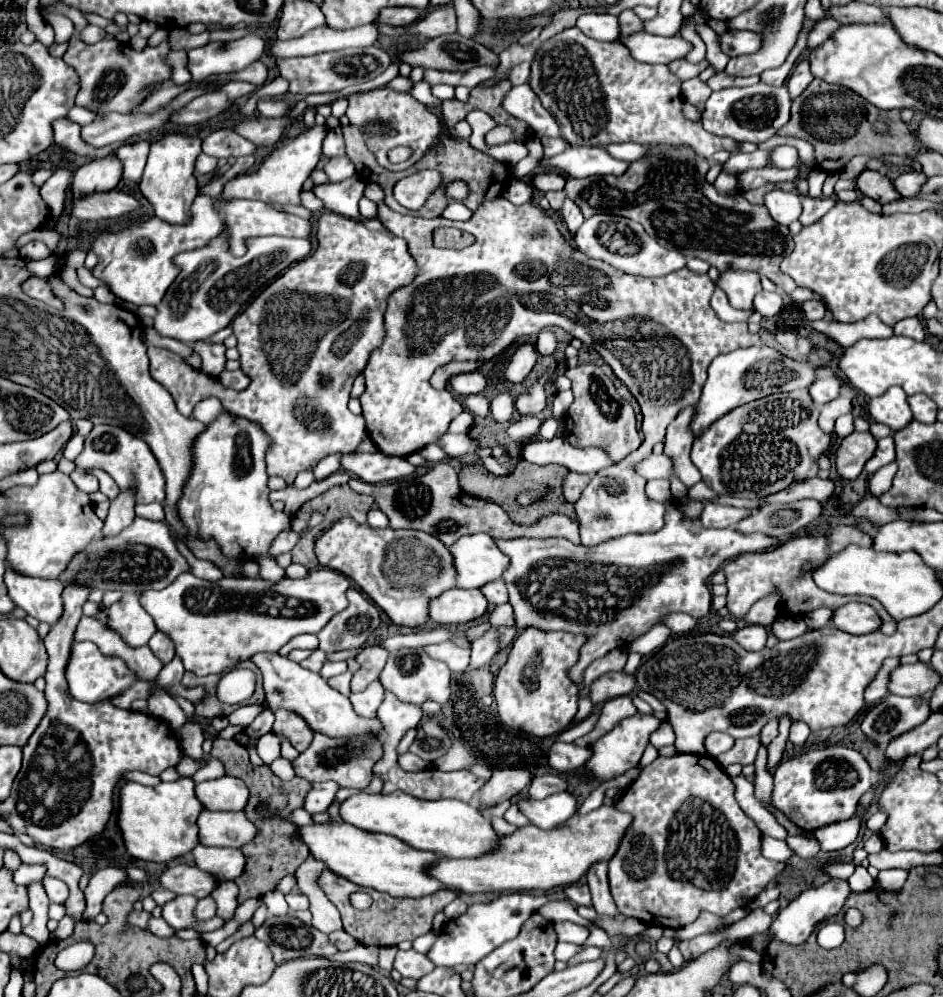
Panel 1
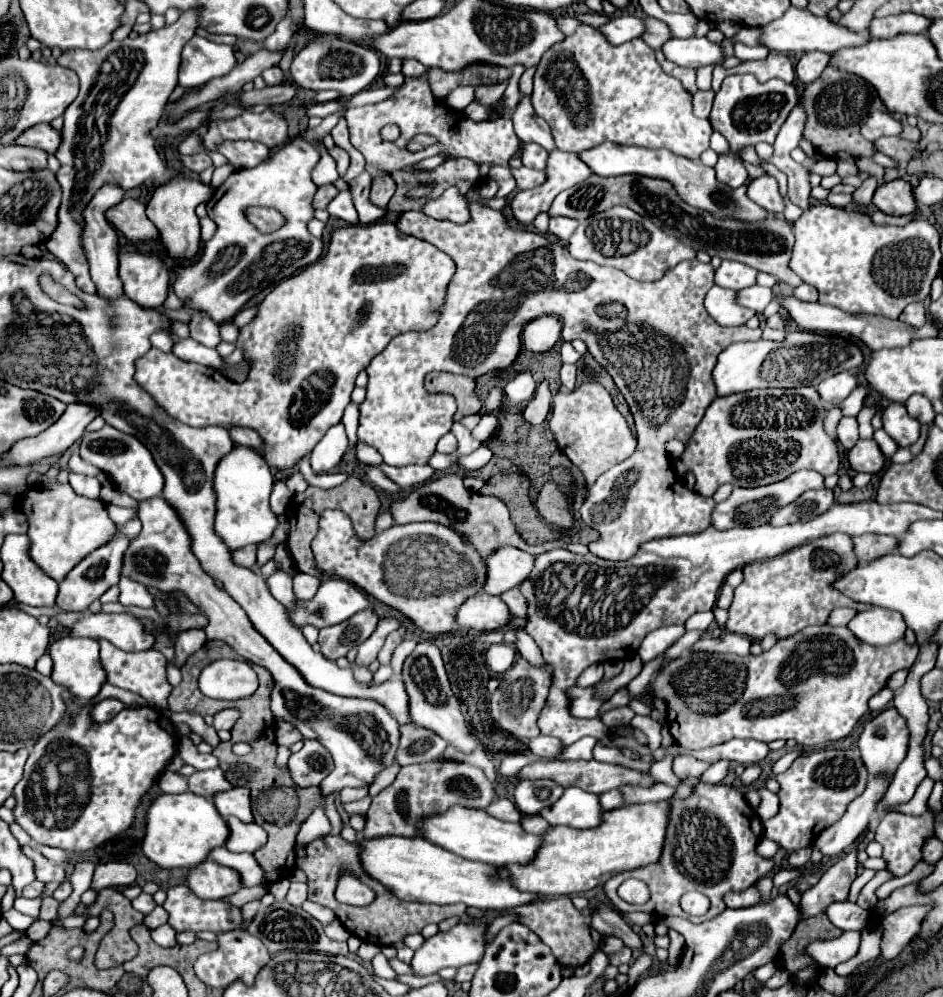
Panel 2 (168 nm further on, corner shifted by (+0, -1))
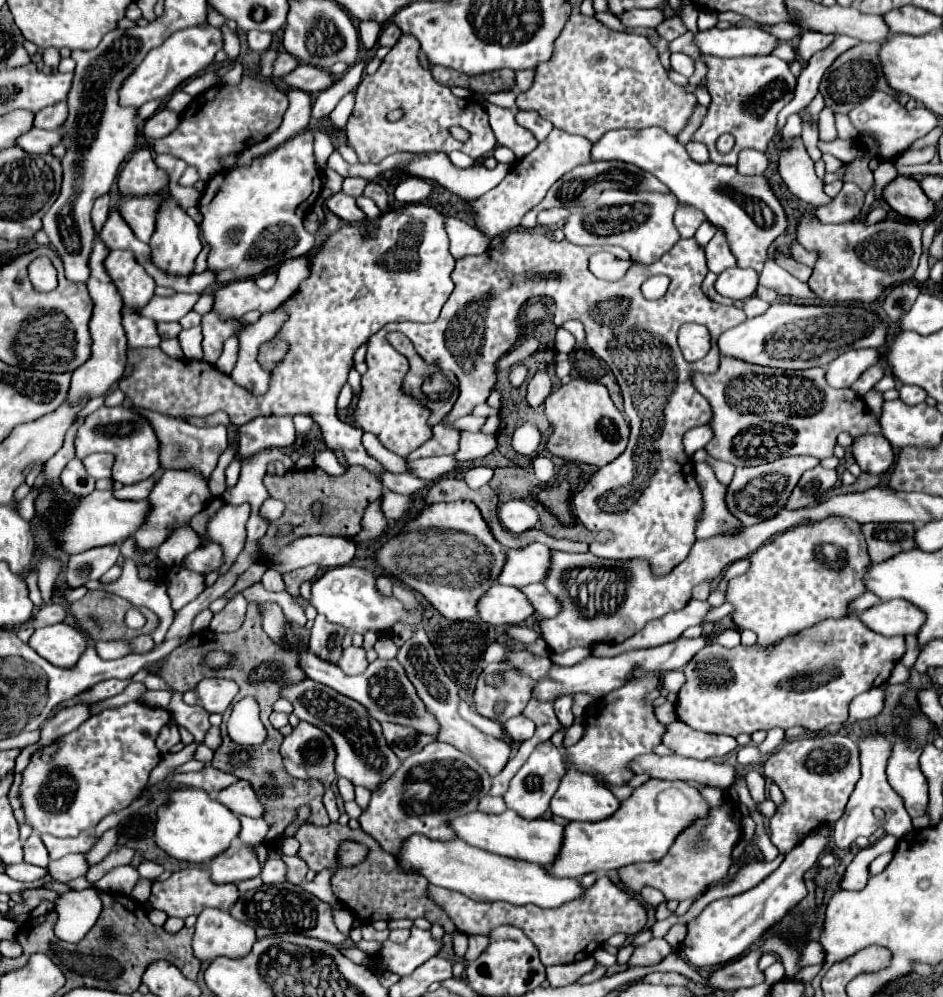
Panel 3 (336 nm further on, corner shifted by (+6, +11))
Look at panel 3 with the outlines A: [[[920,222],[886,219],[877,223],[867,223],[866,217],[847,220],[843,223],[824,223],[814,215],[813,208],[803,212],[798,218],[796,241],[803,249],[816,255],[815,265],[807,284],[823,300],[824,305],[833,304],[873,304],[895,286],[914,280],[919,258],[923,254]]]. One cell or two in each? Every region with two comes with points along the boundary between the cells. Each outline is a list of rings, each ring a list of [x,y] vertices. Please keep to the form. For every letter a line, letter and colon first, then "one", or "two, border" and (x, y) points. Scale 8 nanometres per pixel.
A: one

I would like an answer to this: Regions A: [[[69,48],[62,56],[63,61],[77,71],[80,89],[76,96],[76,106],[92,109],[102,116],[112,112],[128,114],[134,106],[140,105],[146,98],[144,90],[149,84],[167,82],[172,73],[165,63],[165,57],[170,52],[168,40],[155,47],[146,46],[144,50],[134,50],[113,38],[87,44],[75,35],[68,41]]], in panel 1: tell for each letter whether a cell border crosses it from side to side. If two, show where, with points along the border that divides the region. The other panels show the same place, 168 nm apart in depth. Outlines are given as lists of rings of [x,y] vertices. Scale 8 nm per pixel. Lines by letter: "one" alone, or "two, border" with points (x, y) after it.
A: one

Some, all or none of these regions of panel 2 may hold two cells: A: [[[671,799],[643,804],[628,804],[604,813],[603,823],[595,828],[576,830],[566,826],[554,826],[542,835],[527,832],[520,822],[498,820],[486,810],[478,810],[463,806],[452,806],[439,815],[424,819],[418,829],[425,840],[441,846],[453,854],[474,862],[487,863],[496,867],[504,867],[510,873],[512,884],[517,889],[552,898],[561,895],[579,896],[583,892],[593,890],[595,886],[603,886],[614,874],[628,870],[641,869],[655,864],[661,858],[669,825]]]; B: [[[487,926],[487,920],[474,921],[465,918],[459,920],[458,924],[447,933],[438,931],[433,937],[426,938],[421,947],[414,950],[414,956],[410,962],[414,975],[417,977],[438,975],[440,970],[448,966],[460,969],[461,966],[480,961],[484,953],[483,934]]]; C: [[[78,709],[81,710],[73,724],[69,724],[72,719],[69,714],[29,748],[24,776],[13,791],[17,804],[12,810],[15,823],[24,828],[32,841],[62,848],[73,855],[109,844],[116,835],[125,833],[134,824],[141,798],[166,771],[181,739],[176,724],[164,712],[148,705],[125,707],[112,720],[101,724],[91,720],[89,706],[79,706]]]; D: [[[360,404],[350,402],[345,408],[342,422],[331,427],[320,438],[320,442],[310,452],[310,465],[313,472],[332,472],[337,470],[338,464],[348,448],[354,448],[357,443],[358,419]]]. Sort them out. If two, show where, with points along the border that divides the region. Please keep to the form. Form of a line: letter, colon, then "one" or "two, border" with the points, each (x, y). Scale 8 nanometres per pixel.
A: two, border (542, 835), (541, 845), (535, 851), (532, 860), (504, 867)
B: one
C: one
D: two, border (342, 420), (346, 434), (349, 447)

